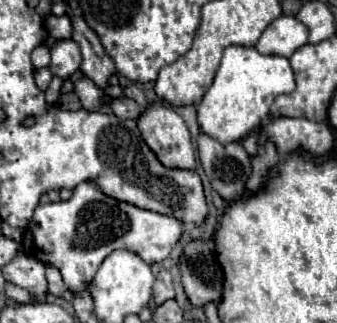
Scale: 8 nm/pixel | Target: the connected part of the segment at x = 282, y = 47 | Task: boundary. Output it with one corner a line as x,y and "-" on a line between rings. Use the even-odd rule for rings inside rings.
281,16
273,20
261,34
255,48
265,54
277,54
289,58
309,38
309,28
295,16

